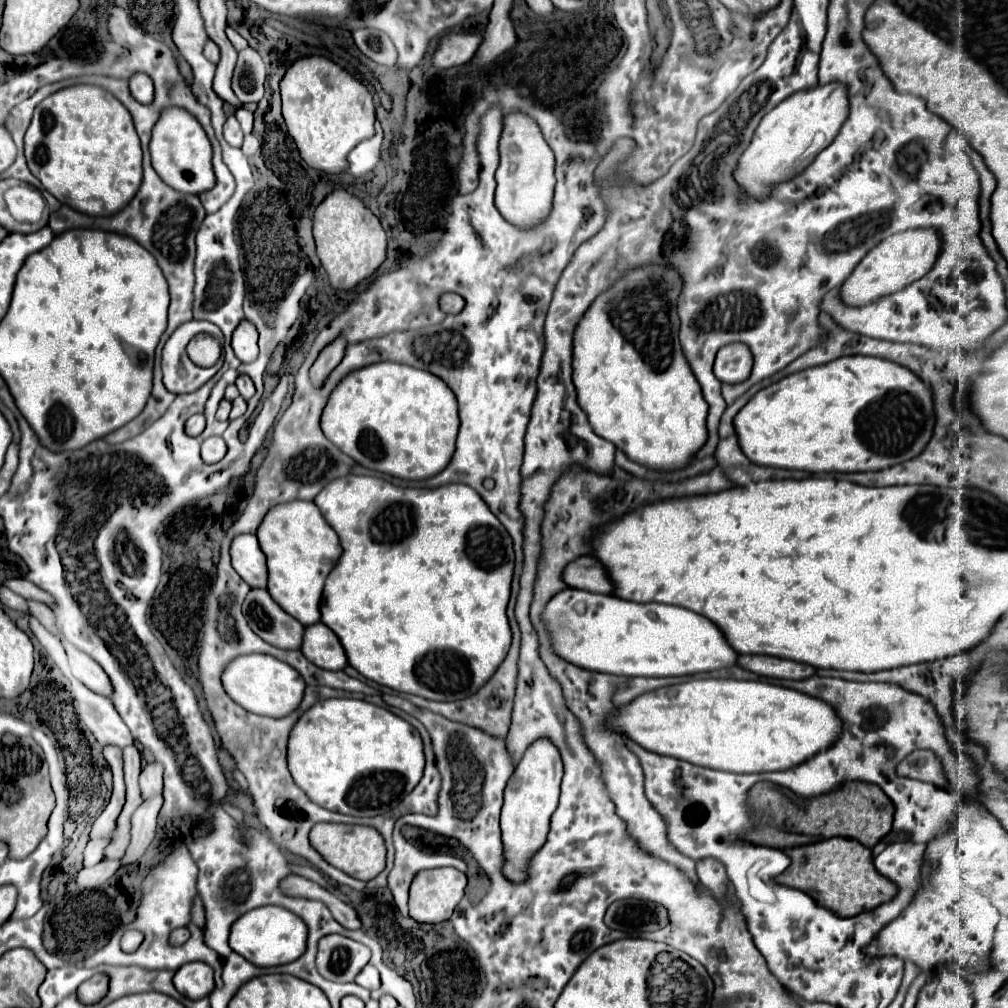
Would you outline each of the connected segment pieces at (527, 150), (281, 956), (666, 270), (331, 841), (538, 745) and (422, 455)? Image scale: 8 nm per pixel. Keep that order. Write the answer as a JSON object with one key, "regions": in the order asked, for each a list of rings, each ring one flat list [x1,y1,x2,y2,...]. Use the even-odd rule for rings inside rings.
{"regions":[[[510,112,502,118,504,128,500,136,500,166,496,170,496,208,500,214,520,228,540,224,550,208,554,196,554,152,546,144,540,126,524,112]],[[264,906,258,910,250,910,232,924,228,944,234,952,238,952,256,966,280,966,294,962,304,954,306,938,308,928,302,918,280,906]],[[646,264,644,268,630,268,614,282,606,292,602,292,592,308,588,308,574,330,572,348,572,380,578,394,578,404,586,412,594,432,610,440,624,454,648,468,676,470,688,464,688,460,704,446,706,440,706,416,708,404,700,392,700,384,692,374,688,360,682,352,678,330,680,320,676,314,676,296,682,290,682,278,672,266],[612,314,624,314,622,320,612,320],[628,334,646,334,642,348,634,346,634,338],[664,360,670,364,664,368]],[[320,822,310,830,310,844,328,864,332,864,338,870,342,870,342,872,346,872,358,880,364,880,364,882,376,878,386,868,384,838,372,826]],[[540,738,526,750,504,790,504,806,500,816,502,844,504,844,502,872,506,878,510,878,510,882,524,882,528,878,528,864,534,852,538,852,538,848,546,844,546,836,550,832,550,816,558,806,560,782,562,782,562,760,558,748,548,740]],[[376,362,348,372,328,396,320,418,324,436,354,462,404,480,442,472,454,454,458,426,454,392,438,376,396,362]]]}

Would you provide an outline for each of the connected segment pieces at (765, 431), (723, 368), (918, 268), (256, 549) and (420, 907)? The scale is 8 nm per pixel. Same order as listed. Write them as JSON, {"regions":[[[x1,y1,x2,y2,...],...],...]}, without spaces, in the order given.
{"regions":[[[842,356,758,390,734,416,738,444,758,466,808,472,870,472,918,456,934,430,930,388,896,362]],[[734,342,718,350,714,362,714,374,720,382,736,384,744,382,752,372,752,352,746,344]],[[906,230,892,234,886,240,882,240,876,248,872,248,868,256,864,256,864,260,854,268,848,280,840,284,838,296,846,306,866,306,882,296,894,294,906,288,908,284,920,280,924,274,930,272,938,254,940,238,934,230]],[[254,534,234,536,230,546,230,556,232,556,232,568,240,574,240,578,248,586,266,588,266,582,268,582,266,558]],[[456,868,420,870,410,884,410,916,416,922,430,922,430,924,448,920,458,902,462,900,464,888,466,888,466,874,462,874]]]}

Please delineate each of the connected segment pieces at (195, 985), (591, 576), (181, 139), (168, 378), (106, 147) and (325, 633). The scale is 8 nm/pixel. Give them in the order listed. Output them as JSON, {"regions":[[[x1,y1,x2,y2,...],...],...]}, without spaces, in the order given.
{"regions":[[[188,962,174,974,174,986,190,1000,204,998,214,990,214,970,206,962]],[[582,556,570,562,562,572,562,580,570,588,580,588,598,594,612,592,612,582,608,578,608,572,594,556]],[[164,108,162,116,152,128,152,140,150,140,150,154,152,154,152,166,158,172,158,176,176,188,178,192,188,194,200,194,214,186,214,170,212,170,212,146,206,138,206,132,186,112,184,108]],[[190,320,182,326,178,326,172,336,166,340,162,348,162,382,168,392,172,394,188,394,198,390,202,384,206,384,222,366,222,360,218,360,212,368,200,368,196,366,188,354,186,344,200,332,222,336,222,332,212,322,204,320]],[[76,84,42,100,34,108,24,148,28,168,42,186,62,204,92,216,122,210,142,182,142,148,132,116,100,86]],[[322,622,306,626,300,650,312,664,324,670,344,670,348,664,338,636,334,636,334,632]]]}

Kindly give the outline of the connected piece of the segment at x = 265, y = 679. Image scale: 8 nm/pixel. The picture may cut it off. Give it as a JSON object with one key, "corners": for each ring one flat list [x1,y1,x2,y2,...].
{"corners":[[244,654,234,658,222,672,222,686,226,688,226,694,246,708,248,712,260,714,260,716,272,716,282,718,288,716,292,710,298,708,304,696,304,680,302,676,288,666,286,662,268,656,268,654]]}

